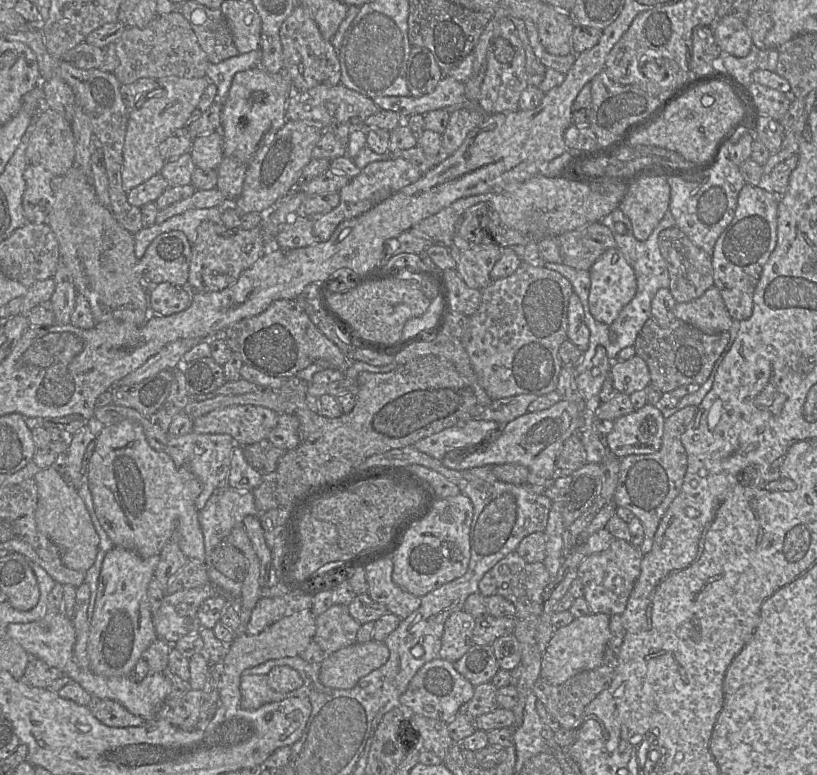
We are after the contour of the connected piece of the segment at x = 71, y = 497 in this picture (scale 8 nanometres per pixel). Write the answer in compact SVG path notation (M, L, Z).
M53 466L39 470L33 479L38 491L35 511L38 530L57 546L62 562L67 568L86 573L95 562L99 549L99 536L78 489L65 482Z

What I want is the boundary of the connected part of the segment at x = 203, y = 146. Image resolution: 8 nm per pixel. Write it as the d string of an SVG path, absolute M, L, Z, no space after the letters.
M215 131L195 138L190 154L197 168L216 170L224 158L221 132Z

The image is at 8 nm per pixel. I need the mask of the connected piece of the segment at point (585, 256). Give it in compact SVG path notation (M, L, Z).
M600 222L558 236L563 264L588 270L608 249L617 247L611 230Z

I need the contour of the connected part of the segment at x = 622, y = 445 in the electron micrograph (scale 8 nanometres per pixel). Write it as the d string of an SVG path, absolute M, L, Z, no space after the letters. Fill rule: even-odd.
M647 403L639 410L614 420L613 429L604 442L609 453L619 459L653 454L662 446L664 422L663 413L655 405Z

